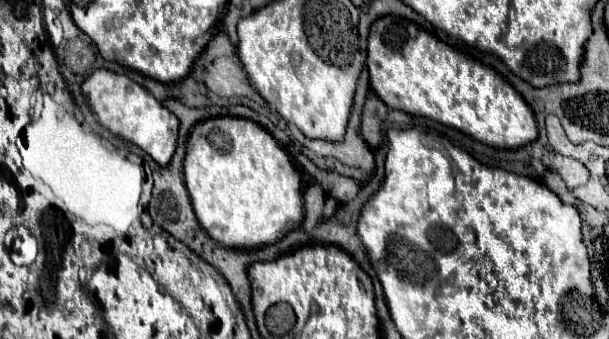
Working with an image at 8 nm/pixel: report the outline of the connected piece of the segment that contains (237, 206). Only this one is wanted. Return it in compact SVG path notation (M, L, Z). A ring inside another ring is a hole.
M217 117L217 119L207 119L207 121L197 123L187 141L183 175L185 175L187 191L191 195L197 221L223 247L245 249L245 247L271 245L279 241L281 237L285 237L287 233L291 233L293 229L299 229L303 221L301 177L295 171L291 157L261 125L249 119Z

